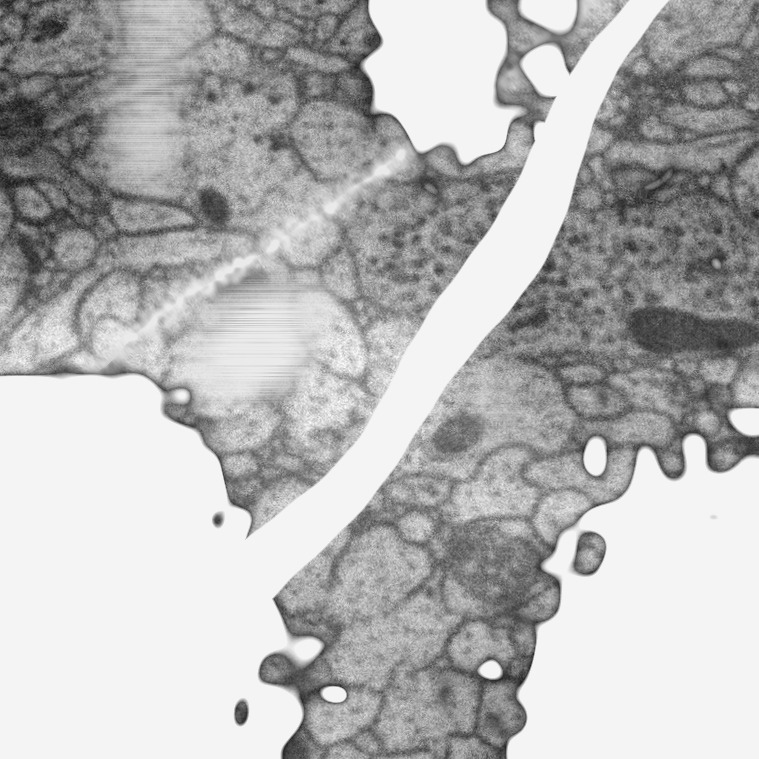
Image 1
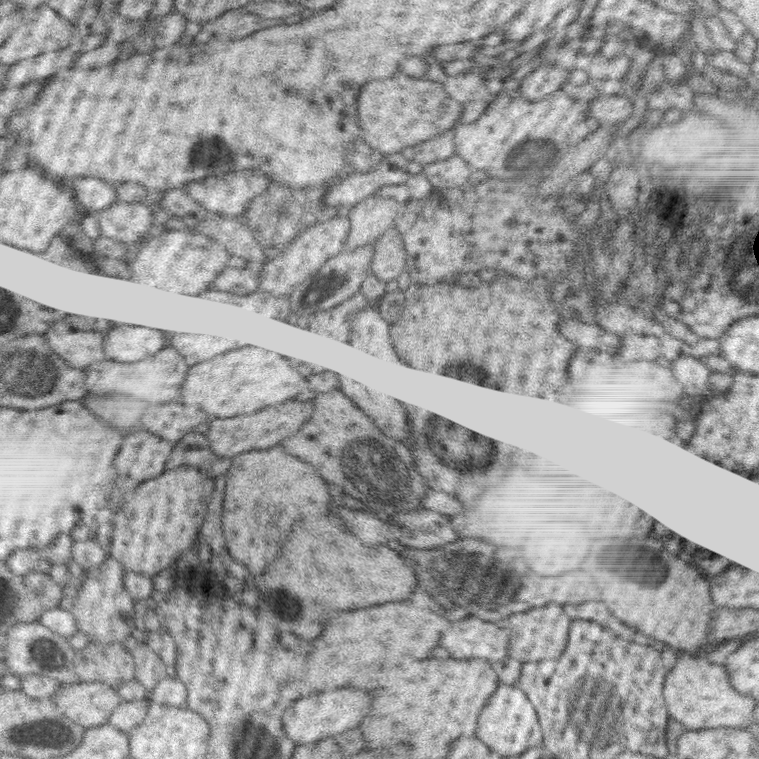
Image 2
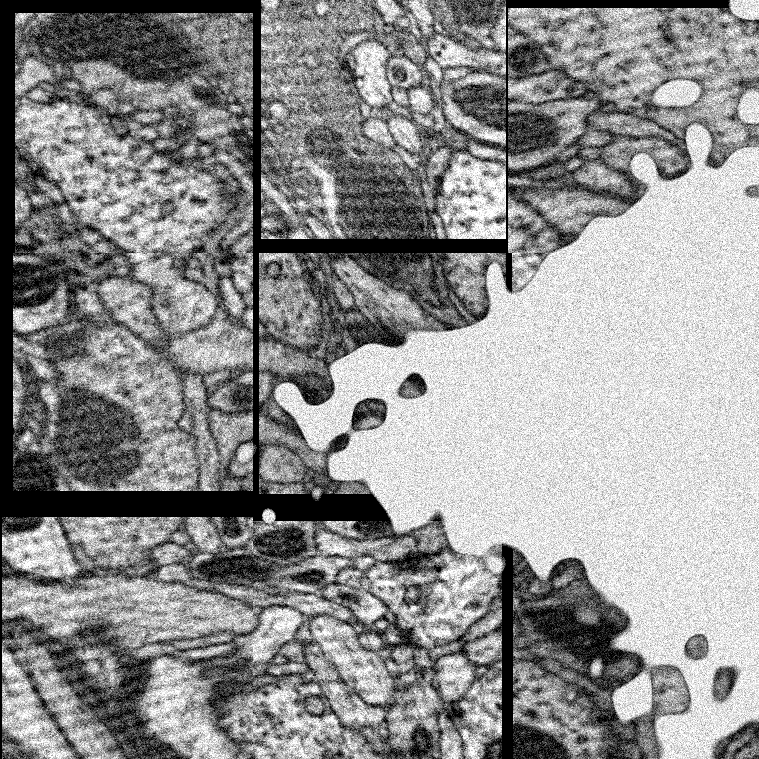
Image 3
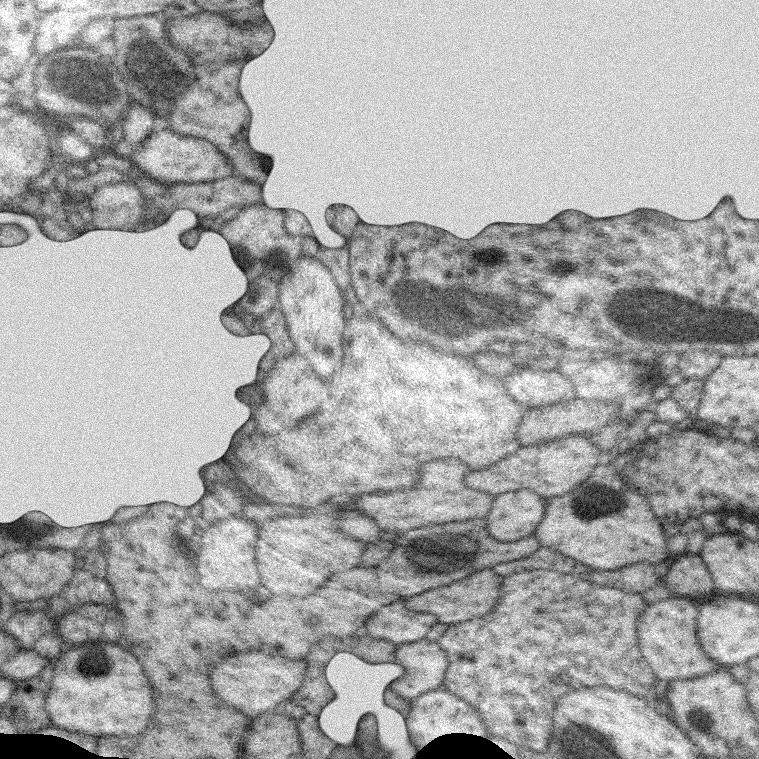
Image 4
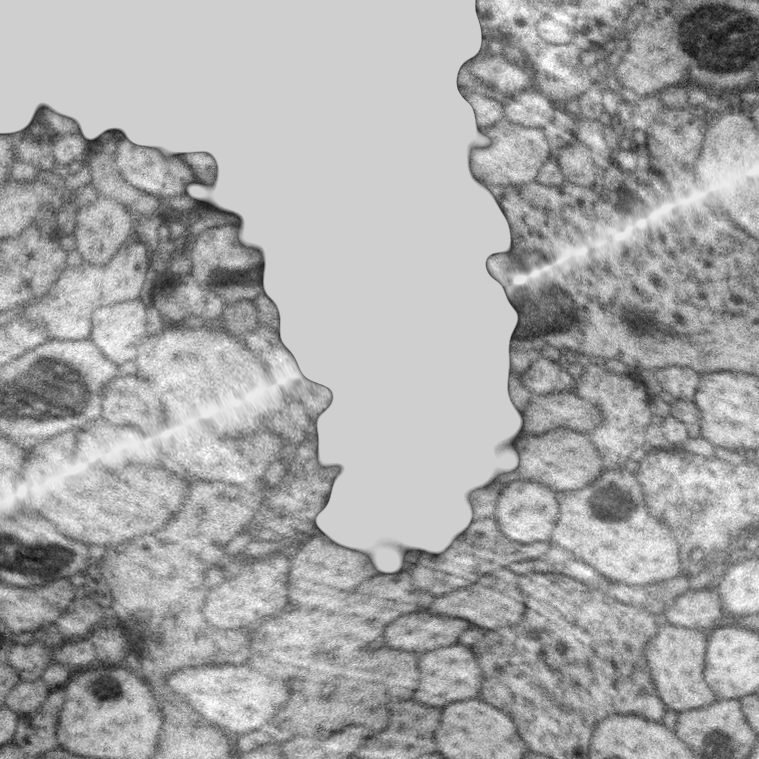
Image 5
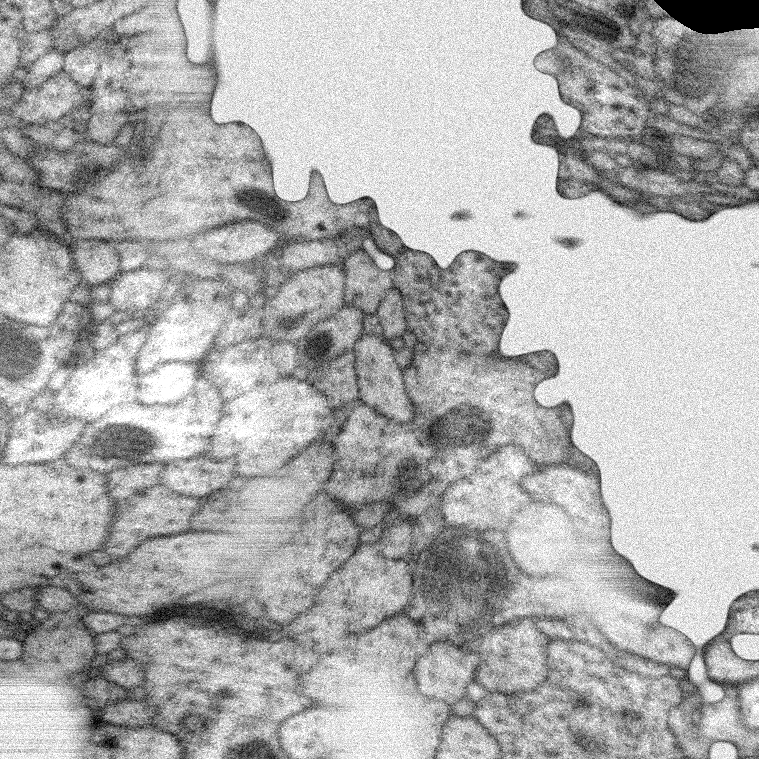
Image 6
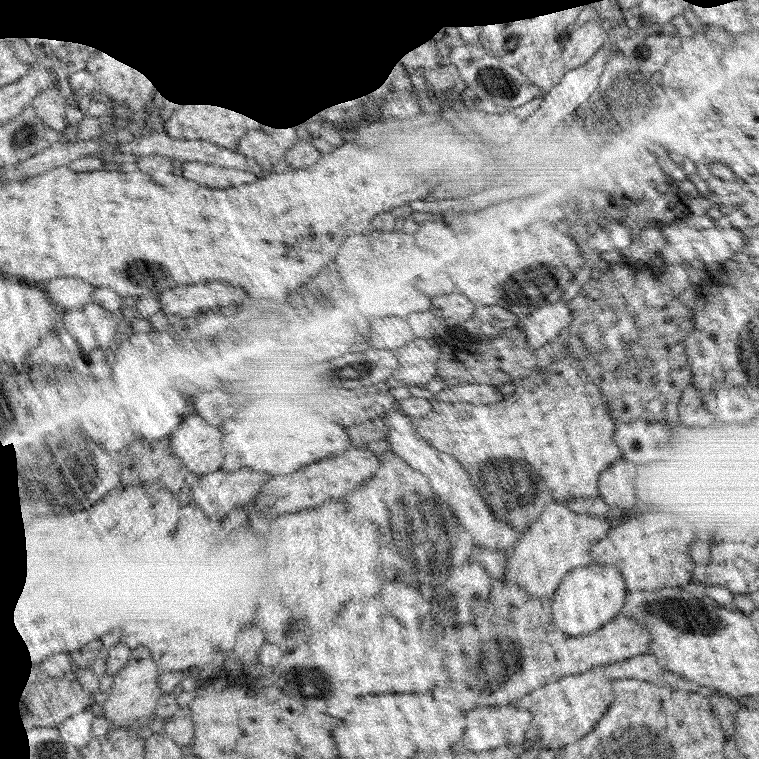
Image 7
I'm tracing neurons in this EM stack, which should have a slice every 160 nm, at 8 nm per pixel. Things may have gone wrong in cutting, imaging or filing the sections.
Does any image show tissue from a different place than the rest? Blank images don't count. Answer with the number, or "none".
3

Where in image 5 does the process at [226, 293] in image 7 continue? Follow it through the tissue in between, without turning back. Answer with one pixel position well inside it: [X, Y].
[146, 164]

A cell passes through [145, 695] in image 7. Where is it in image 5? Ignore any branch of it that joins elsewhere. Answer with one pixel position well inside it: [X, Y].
[25, 610]

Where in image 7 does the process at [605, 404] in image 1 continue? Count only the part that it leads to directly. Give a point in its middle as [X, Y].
[619, 486]

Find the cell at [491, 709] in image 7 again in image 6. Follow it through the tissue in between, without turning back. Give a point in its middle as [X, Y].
[447, 673]

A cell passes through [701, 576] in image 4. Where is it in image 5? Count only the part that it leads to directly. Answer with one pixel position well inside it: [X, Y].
[704, 609]

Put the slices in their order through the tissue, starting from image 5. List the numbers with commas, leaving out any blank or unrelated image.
5, 4, 1, 6, 2, 7

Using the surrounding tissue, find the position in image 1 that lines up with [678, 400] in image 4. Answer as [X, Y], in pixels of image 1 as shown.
[705, 420]

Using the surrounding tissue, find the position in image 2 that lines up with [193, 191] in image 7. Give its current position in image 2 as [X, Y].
[217, 52]

